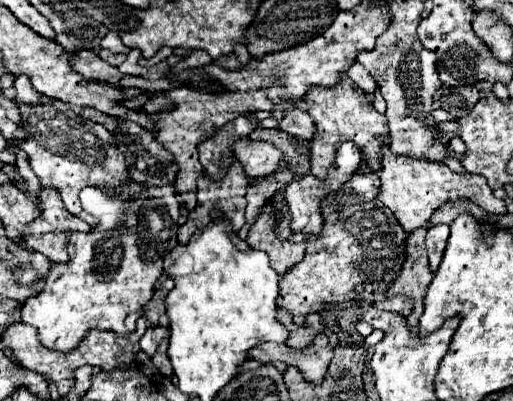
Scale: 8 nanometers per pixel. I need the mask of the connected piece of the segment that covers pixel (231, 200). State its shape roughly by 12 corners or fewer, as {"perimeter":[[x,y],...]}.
{"perimeter":[[233,158],[221,180],[197,182],[197,206],[179,228],[189,242],[215,206],[239,232],[245,224],[247,174]]}

